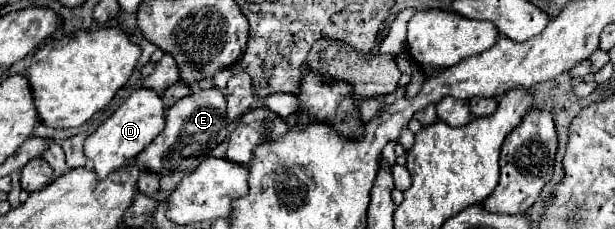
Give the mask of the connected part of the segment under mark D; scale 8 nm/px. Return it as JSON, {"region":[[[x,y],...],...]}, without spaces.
{"region":[[[134,90],[130,98],[110,116],[106,118],[96,132],[92,132],[84,140],[84,154],[92,162],[94,172],[100,178],[106,178],[112,170],[118,170],[132,162],[164,128],[164,104],[162,98],[154,90]]]}

